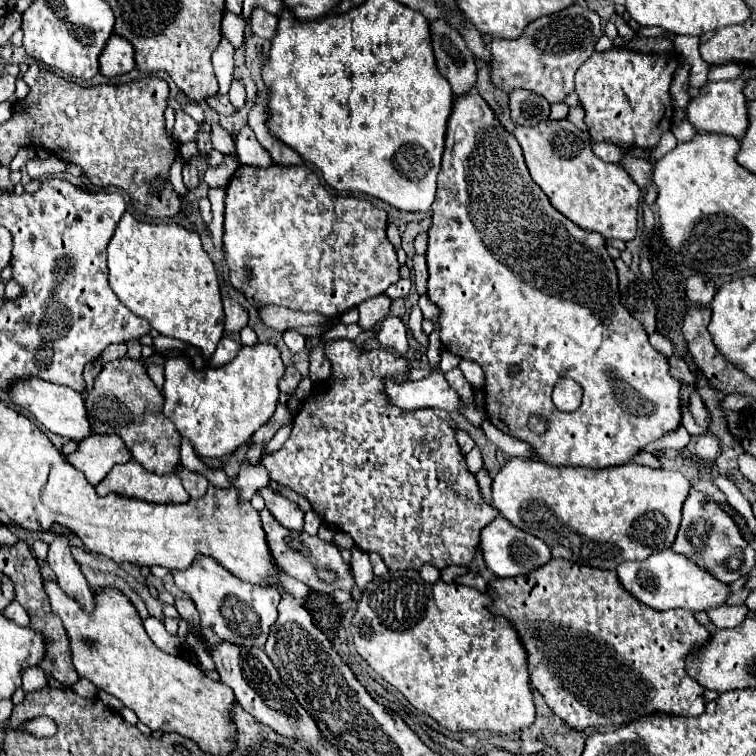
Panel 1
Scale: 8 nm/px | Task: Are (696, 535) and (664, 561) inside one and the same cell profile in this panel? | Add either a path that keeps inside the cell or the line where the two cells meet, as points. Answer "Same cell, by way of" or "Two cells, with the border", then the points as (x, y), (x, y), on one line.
Two cells, with the border (671, 548), (679, 554), (684, 554), (687, 558), (693, 560), (695, 564), (707, 570), (711, 576), (728, 585)

